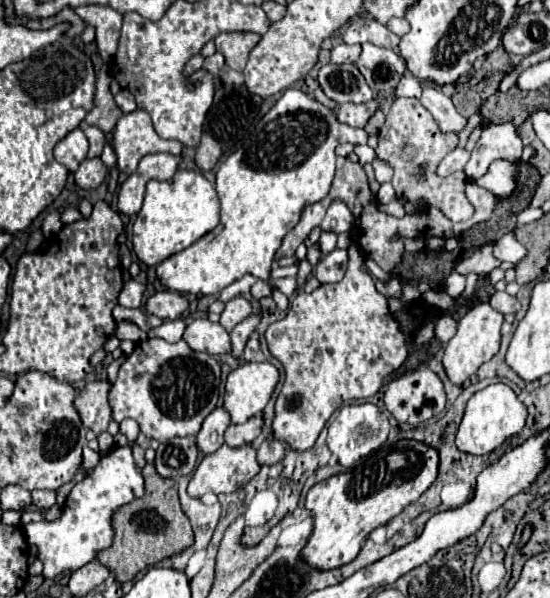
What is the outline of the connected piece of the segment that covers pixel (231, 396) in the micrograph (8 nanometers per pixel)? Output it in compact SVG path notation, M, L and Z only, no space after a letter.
M242 363L226 379L224 409L230 413L232 423L262 413L280 375L270 363Z

